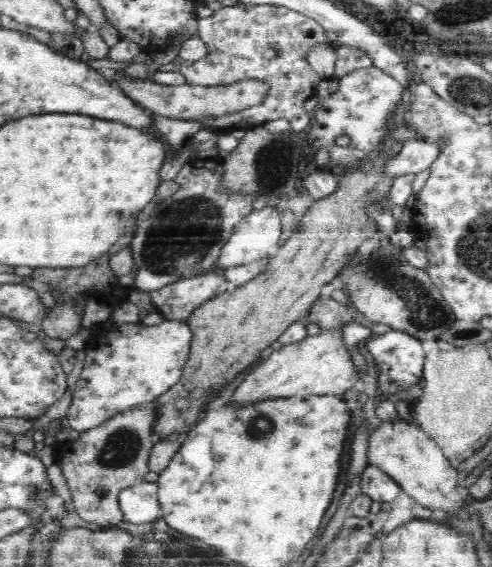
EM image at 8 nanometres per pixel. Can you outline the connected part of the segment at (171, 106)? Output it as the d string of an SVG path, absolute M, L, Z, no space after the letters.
M245 77L233 83L217 83L217 85L163 85L151 80L120 79L120 87L135 103L141 107L176 120L205 120L207 118L224 118L239 114L242 111L268 103L271 84L262 79Z

